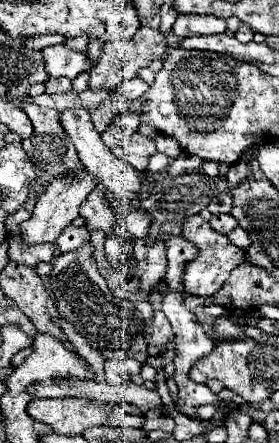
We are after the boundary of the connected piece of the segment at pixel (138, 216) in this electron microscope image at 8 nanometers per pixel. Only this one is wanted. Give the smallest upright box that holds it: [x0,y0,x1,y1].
[117,210,151,238]

